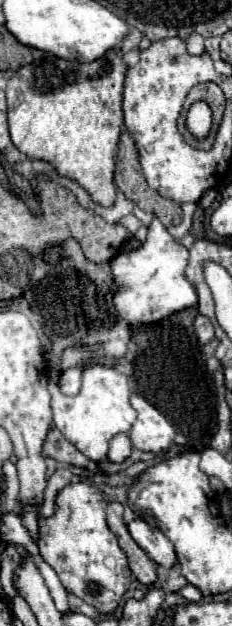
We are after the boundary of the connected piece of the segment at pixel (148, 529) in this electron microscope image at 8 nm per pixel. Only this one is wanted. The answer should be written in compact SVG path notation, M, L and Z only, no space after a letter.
M136 518L128 524L130 536L136 540L136 544L160 566L172 568L178 558L174 552L174 544L160 532L160 528L154 528L146 524L142 518Z

